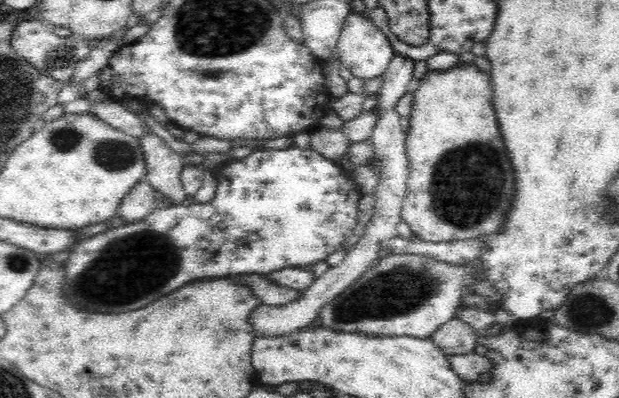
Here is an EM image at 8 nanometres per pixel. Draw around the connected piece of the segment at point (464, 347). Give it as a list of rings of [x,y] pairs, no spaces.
[[[456,318],[440,325],[440,329],[431,335],[434,343],[438,344],[447,356],[474,352],[478,337],[468,323]]]

